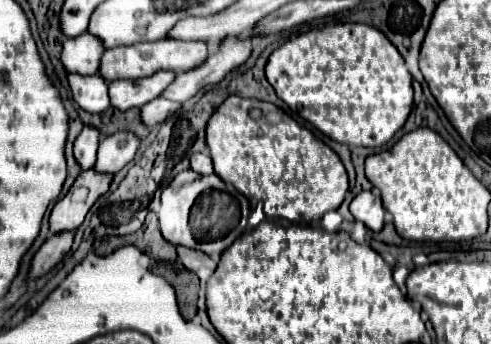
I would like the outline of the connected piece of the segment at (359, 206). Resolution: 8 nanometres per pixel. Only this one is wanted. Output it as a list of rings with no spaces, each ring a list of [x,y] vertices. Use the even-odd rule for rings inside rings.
[[[361,192],[353,198],[351,206],[349,206],[351,214],[361,220],[369,230],[379,232],[383,228],[383,206],[381,202],[371,194],[371,192]]]

